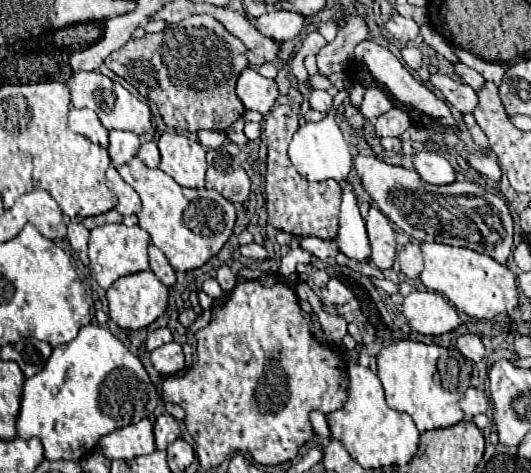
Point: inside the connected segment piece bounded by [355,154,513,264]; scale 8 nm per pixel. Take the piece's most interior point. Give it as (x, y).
(464, 214)

